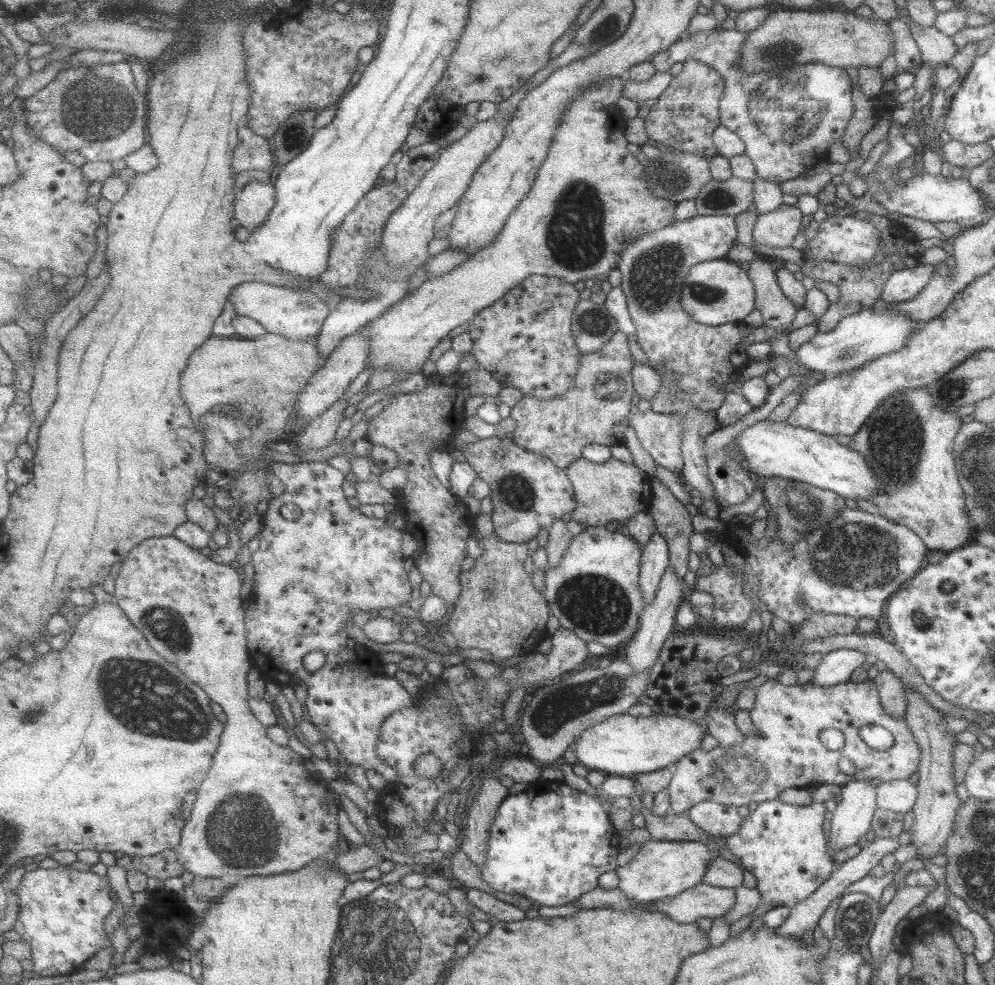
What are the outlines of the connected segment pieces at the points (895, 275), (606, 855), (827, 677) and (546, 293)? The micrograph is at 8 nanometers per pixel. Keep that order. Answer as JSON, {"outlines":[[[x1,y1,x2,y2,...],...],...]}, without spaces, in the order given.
{"outlines":[[[919,263,914,268,894,271,885,282,880,299,889,303,912,300,928,284,936,268,936,265]],[[539,779,516,795,510,795,494,821,491,848,483,870,484,881,496,890,523,895,537,904,558,907,574,903,598,886,598,876,616,870,621,836,604,812,600,798,572,788,561,780]],[[840,649,823,655,821,663,813,670,814,686,834,686,850,681,856,668,862,666,867,655,860,650]],[[529,276,494,306,486,308,472,320,470,332,475,340,475,358,490,370,505,387,519,389,524,396,541,400,560,399,576,388,583,368,583,351,574,334,575,310,582,301,582,291,575,283,560,277]]]}

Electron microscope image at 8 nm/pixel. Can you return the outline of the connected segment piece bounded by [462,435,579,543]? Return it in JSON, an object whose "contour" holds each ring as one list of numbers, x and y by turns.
{"contour":[[503,436,480,439,478,442,468,444,462,448,466,453,466,462,472,464,480,473,482,479,492,486,493,494,490,496,494,503,492,518,496,532,505,541,510,543,527,543,540,534,542,528,550,529,558,519,568,519,579,506,574,481,570,478,568,470,557,465,549,456,530,451,515,440]]}

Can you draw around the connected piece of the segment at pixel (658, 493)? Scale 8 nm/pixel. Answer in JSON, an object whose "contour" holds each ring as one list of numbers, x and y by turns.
{"contour":[[655,476,651,477,651,502,649,509,657,530,669,546,669,564,684,586,684,575,688,572,688,538,695,532,692,515,686,506]]}

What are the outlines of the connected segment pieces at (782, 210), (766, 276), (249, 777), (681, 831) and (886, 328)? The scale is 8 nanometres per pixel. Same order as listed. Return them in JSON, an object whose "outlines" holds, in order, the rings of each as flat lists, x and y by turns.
{"outlines":[[[782,203,776,210,759,214,753,226,753,240,760,246,786,248,805,226,807,219,795,205]],[[758,254,750,260,747,275,752,279,756,292,756,308,763,316,763,324,786,333,786,329,796,318,795,305,780,288,776,271,766,257]],[[176,535,171,537,158,537,146,539,142,544,138,544,135,550,130,552,128,558,124,561,119,576,116,581,116,602,126,610,132,622,140,628,141,632,148,638,152,646,162,656,168,660,178,664,181,669,193,680,196,684,200,684,202,688,212,697,212,700,219,702,226,710,229,716,229,722,226,724,224,740,222,740,220,752,216,756,216,768,212,768,208,780,204,782,204,788,200,792,200,800,198,800,196,812,193,811,192,819,188,823,187,828,183,833,183,844,176,851,179,857,179,862,184,866,185,871,190,871,196,874,198,878,220,878,237,883,238,881,255,878,256,876,276,876,280,874,299,872,304,868,313,868,315,864,322,864,320,859,326,855,330,855,338,847,340,842,340,824,338,824,338,812,342,809,342,797,336,789,335,784,324,778,324,774,316,768,312,756,306,758,302,754,298,754,290,747,282,746,275,740,272,740,267,727,256,716,251,705,250,697,250,670,254,668,252,661,252,653,250,652,248,623,246,623,247,608,244,606,245,598,242,598,242,590,244,590,244,582,240,580,240,572,229,564,222,564,220,561,215,561,212,556,208,557,202,554,200,549,192,548,191,544,184,542]],[[641,808,641,813,645,819,644,828,650,832,652,840,702,842,715,853,727,846,726,837,714,837,702,831,690,820,688,811,682,814,670,812,666,816,656,816,651,809]],[[873,305,845,316,838,322,836,328,830,329,830,332,816,332,816,336,812,340,800,345,800,348,795,351,796,357,810,371,825,373,830,377,847,374,880,356,897,352,904,346,908,335,916,329,918,324,896,310,894,312,890,312,890,310,876,312]]]}

